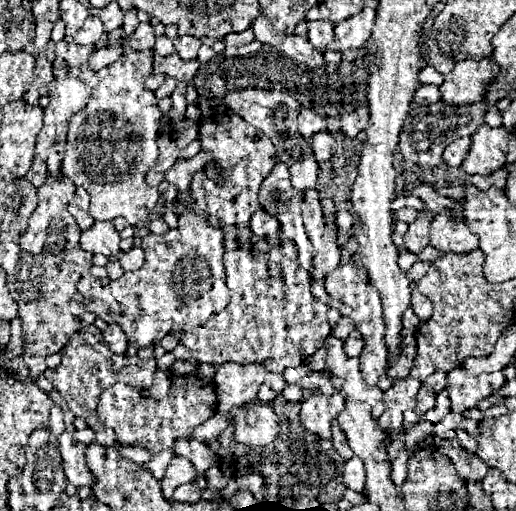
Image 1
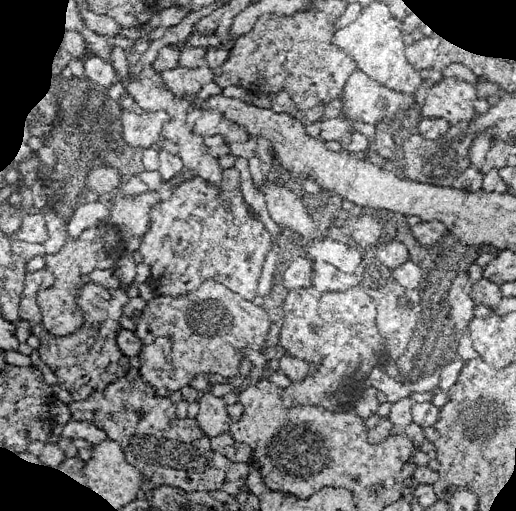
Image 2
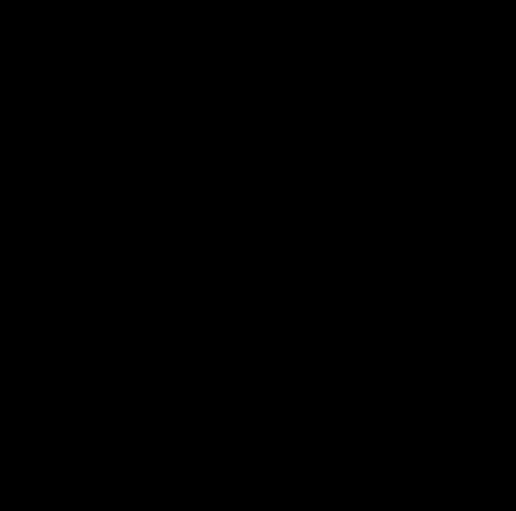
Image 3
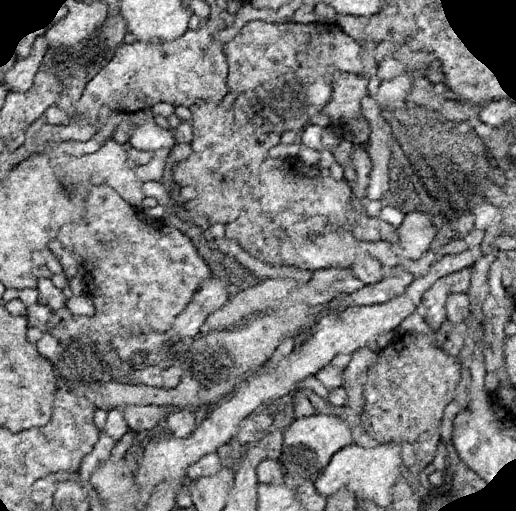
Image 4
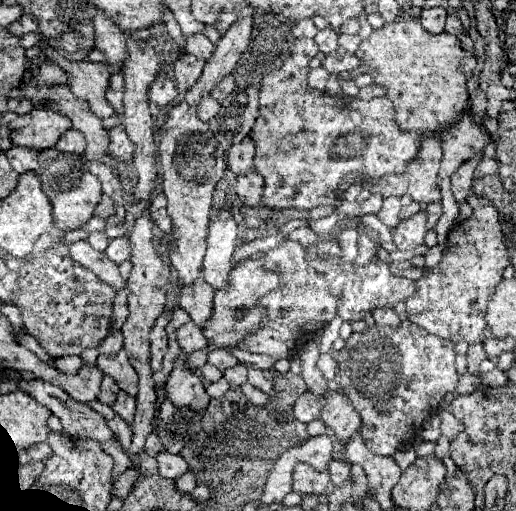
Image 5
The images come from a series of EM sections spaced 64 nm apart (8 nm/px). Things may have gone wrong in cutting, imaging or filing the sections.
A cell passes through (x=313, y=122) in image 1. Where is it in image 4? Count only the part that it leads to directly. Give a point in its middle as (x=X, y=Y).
(x=149, y=375)

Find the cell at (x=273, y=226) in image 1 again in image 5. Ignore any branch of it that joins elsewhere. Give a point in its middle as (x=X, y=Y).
(x=250, y=188)

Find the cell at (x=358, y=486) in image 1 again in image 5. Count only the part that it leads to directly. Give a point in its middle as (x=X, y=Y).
(x=170, y=467)

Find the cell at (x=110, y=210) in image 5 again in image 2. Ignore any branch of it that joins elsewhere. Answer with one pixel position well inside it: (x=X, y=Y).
(x=357, y=144)

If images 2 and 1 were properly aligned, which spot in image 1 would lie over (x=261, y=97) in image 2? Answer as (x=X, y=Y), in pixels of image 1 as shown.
(x=413, y=321)

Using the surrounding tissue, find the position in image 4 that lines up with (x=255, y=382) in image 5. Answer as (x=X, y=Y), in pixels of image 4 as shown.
(x=364, y=187)

